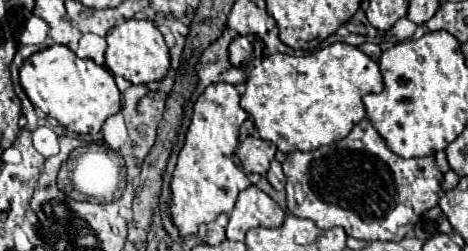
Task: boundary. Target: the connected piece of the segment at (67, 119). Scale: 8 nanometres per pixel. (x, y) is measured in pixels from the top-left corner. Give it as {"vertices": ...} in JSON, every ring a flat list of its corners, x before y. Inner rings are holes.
{"vertices":[[49,46,27,58,19,70,19,82,35,108,55,118,77,134,97,134,103,122,121,110,121,92,105,66,81,60,67,46]]}

